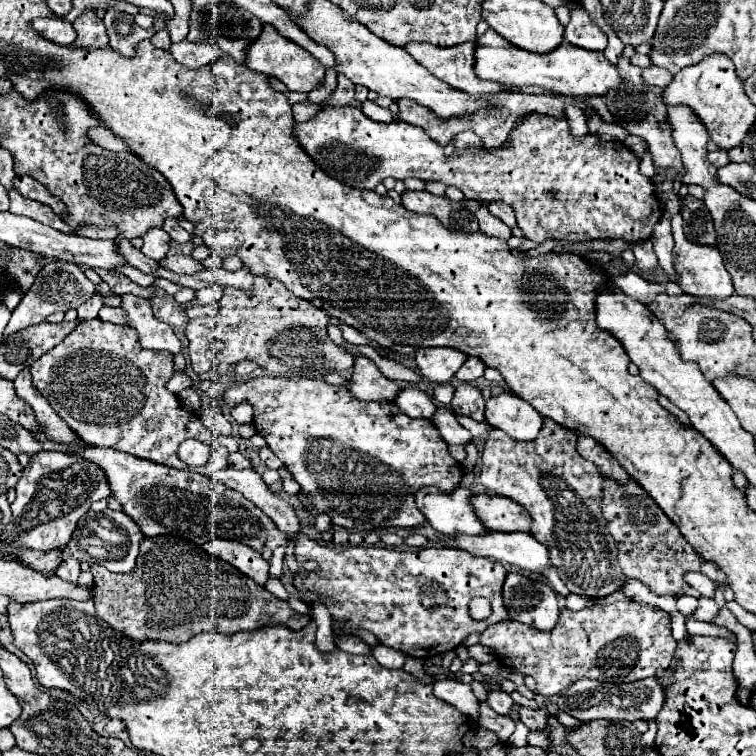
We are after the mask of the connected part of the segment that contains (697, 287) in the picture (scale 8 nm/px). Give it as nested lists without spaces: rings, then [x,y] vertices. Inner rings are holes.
[[[681,214],[672,217],[672,233],[674,233],[674,267],[680,275],[678,285],[688,295],[708,295],[708,297],[728,297],[734,293],[732,277],[724,267],[724,261],[716,247],[698,245],[684,237],[683,218]]]

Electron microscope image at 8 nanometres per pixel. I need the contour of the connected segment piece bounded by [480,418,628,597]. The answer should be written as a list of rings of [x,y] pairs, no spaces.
[[[544,418],[542,429],[534,443],[518,443],[502,433],[502,430],[493,428],[484,441],[480,483],[492,493],[514,499],[532,515],[534,523],[530,533],[542,545],[546,545],[546,549],[550,551],[550,561],[554,563],[560,579],[566,583],[570,593],[604,597],[612,595],[628,579],[616,567],[614,539],[608,539],[606,521],[600,513],[602,475],[598,467],[594,467],[594,463],[584,463],[582,455],[578,455],[575,432],[558,425],[550,418]]]

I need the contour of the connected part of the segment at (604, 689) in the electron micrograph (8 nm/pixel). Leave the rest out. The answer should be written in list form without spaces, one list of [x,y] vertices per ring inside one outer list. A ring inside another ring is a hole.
[[[656,677],[642,679],[638,683],[626,683],[626,685],[582,679],[582,681],[576,681],[576,685],[572,685],[568,691],[564,691],[564,695],[560,695],[560,709],[584,723],[594,721],[594,719],[610,719],[610,721],[646,719],[650,721],[650,719],[656,719],[658,711],[666,703],[666,693],[668,693],[666,687]]]

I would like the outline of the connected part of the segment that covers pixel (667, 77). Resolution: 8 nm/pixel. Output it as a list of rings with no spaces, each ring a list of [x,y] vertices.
[[[650,65],[650,67],[642,69],[642,77],[644,77],[644,81],[646,81],[646,83],[656,85],[656,87],[662,87],[662,89],[672,81],[670,71],[666,71],[666,69],[658,67],[658,65]]]

